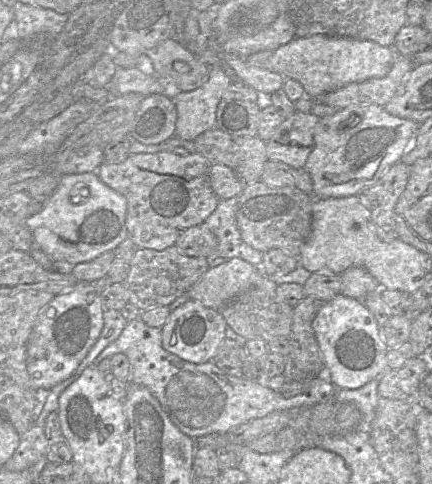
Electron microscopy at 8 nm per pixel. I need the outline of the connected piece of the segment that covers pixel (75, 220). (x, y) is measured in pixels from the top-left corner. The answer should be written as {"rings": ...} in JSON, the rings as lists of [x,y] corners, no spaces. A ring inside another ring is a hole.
{"rings":[[[97,172],[64,174],[42,210],[25,220],[38,247],[54,262],[65,261],[71,265],[88,262],[106,251],[113,251],[128,237],[126,227],[127,199],[98,177]],[[77,185],[87,189],[87,196],[79,204],[70,200],[70,191]]]}

